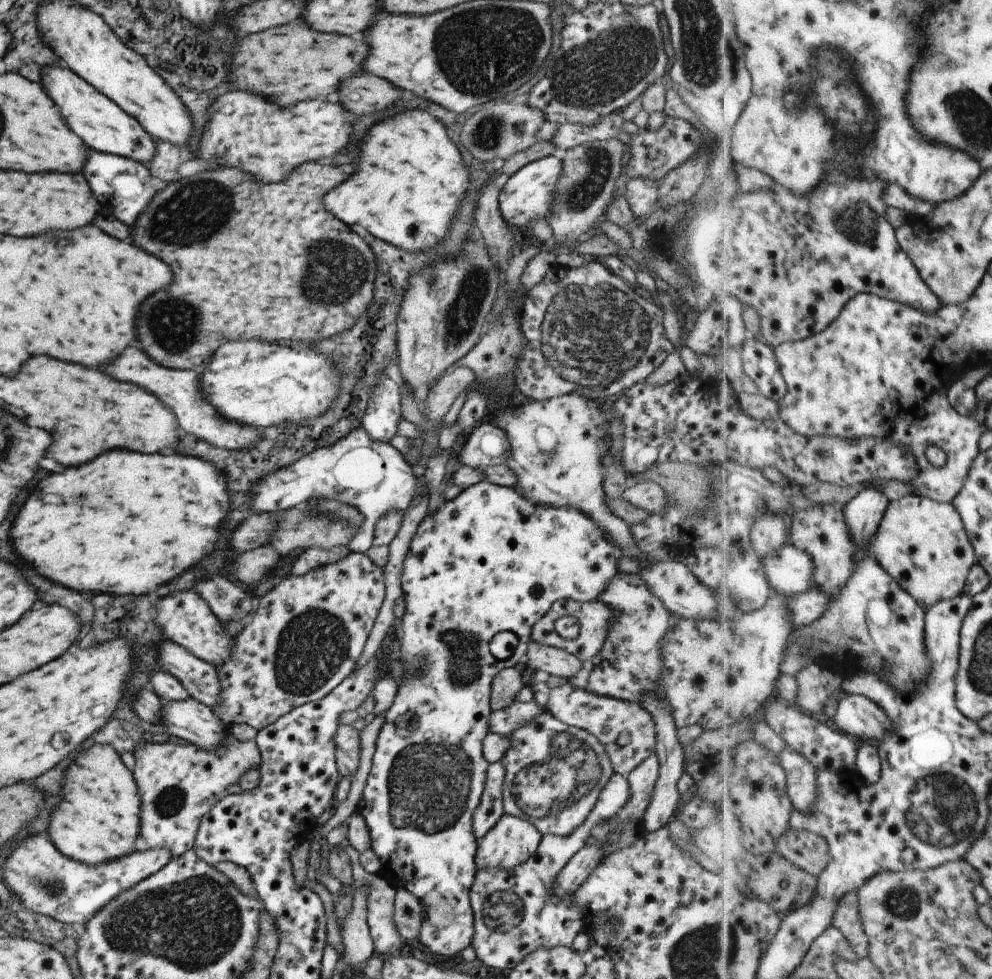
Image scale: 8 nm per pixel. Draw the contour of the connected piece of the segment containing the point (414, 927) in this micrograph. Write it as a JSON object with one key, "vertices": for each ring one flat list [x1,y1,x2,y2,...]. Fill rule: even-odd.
{"vertices":[[398,889,394,905,393,918,401,927,401,936,404,940,418,937,425,922,425,909,421,901,408,890]]}

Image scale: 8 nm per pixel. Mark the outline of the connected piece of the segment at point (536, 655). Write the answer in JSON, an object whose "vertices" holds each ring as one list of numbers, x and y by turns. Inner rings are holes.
{"vertices":[[530,640,526,666,532,671,544,671,550,676,570,679,581,668,581,661,566,650]]}

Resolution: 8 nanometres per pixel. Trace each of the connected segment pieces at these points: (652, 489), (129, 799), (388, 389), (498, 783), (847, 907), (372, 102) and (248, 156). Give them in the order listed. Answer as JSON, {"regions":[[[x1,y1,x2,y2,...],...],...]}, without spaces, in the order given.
{"regions":[[[646,481,644,484,627,488,620,499,625,499,633,506,650,513,663,513,667,503,667,494,658,483]],[[95,745,70,766,64,780,64,800,52,814,50,838,67,858,100,865,142,848,140,842,141,803,136,780,112,746]],[[383,372,373,389,361,423,361,428,374,441,390,443,397,435,402,418,401,400,401,391,396,382]],[[501,762,490,763,487,769,486,787,480,805,473,815,473,830,477,840,482,839,503,818,503,783,505,766]],[[858,892,846,894,840,900,833,926,847,936,861,959,870,957,871,936,863,924]],[[360,74,344,84,344,108,356,116,374,114,391,108,401,98,398,90,390,82,376,78,374,74]],[[229,91,221,95,209,107,209,120,200,142,198,157,214,160,220,166,236,166,250,172,260,182,280,182,296,168,306,162,334,156,347,148,352,140,352,114,348,114,340,104,328,100,304,100,288,107,280,107,274,101,251,91]]]}

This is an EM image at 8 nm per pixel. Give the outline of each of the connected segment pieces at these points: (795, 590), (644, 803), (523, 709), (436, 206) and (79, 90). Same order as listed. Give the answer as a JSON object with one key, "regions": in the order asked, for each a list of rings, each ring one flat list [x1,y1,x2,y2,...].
{"regions":[[[790,543,762,560,774,591,794,596,813,589,817,567,807,551]],[[654,754,649,758,646,758,639,766,636,766,636,768,630,772,630,775,627,777,630,786,630,799,628,800,628,803,619,811,619,814,616,814,615,818,612,818,608,823,594,829,591,838,587,841,586,845,599,843,600,841,603,841,604,837,612,838,612,836,618,836,618,838,614,838,612,843,605,845,606,856,619,849,624,849,625,847,635,844,637,840,641,838,645,833,643,817,653,800,652,792,659,778,659,769,659,759,657,754]],[[535,700,529,702,515,701,506,709,492,710,489,719,489,733,498,735,512,735,521,727,528,726,534,719,547,712,542,706,539,706]],[[422,110,403,111,372,126,361,148,358,160,360,170,350,176,350,182,340,184,324,198,326,210,348,226,360,224,372,237,396,249,408,253,428,253,438,248,440,242,448,238,453,219,467,196,471,182,471,172,448,137,445,121,439,121]],[[60,66,44,68,42,70,42,84,46,84,46,92,56,102,60,116,64,116,64,121,90,150,125,157,141,164,151,162,154,159,156,155,155,140,150,138,150,134,146,130,142,129,136,118,125,114,124,110,116,105,116,102,95,90,88,82,84,81,84,78,69,70,67,66,66,68,60,68]]]}

